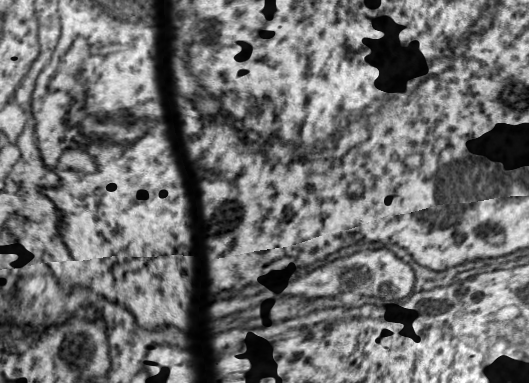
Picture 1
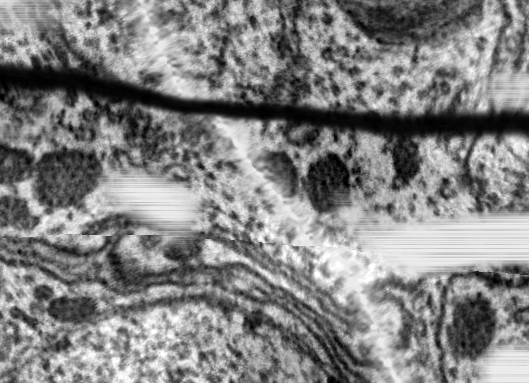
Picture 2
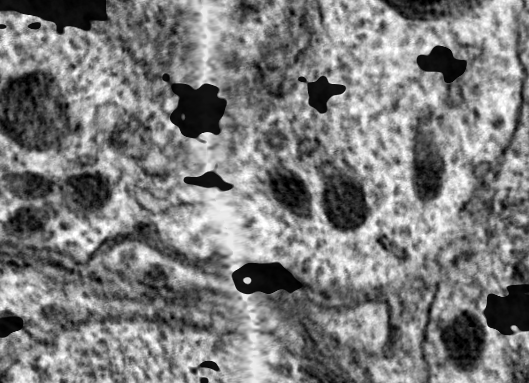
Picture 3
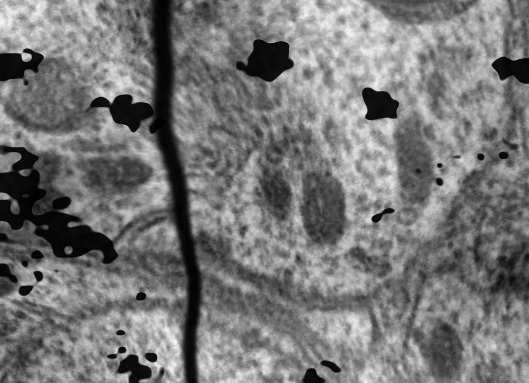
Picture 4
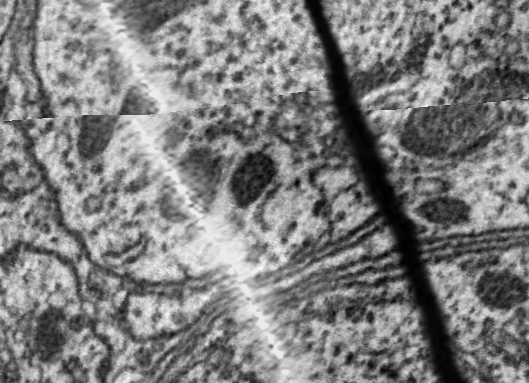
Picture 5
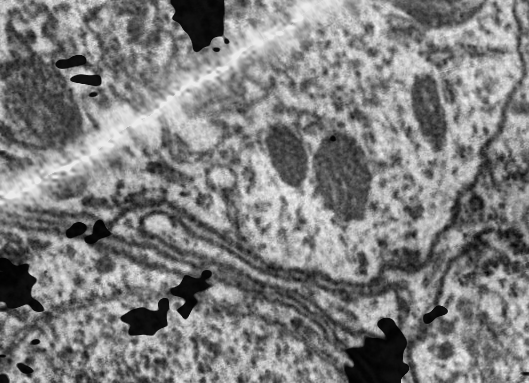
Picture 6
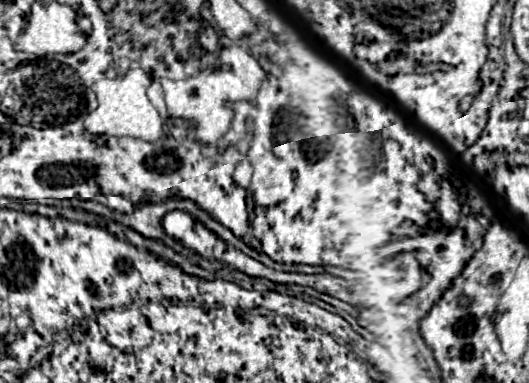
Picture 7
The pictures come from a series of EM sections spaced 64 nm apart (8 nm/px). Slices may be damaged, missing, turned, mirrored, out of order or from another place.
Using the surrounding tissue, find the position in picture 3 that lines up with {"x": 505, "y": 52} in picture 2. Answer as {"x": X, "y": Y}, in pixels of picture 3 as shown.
{"x": 520, "y": 27}

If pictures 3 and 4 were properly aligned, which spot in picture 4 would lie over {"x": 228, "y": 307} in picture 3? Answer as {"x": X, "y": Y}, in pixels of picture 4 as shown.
{"x": 210, "y": 296}

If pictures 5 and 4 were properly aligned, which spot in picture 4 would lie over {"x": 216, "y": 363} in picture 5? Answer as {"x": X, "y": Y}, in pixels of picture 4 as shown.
{"x": 290, "y": 374}

